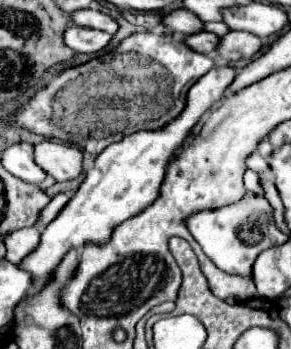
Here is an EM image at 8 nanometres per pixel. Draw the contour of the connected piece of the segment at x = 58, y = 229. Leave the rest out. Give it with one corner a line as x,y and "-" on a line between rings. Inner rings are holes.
231,66
209,70
205,76
201,76
201,80
197,80
197,84
193,84
193,88
189,90
189,104
185,106
185,112
181,112
181,116
173,120
169,128
161,128
157,132
141,130
129,134
121,142
107,146
95,158
95,166
87,170
85,182
79,186
75,196
59,212
59,216
43,230
39,248
21,262
21,268
31,272
33,282
47,280
71,248
81,248
85,242
101,244
109,238
111,230
117,224
121,224
129,216
135,216
137,212
141,212
141,208
149,206
157,198
169,160
173,158
175,150
185,142
199,118
225,96
227,78
235,78
235,70

